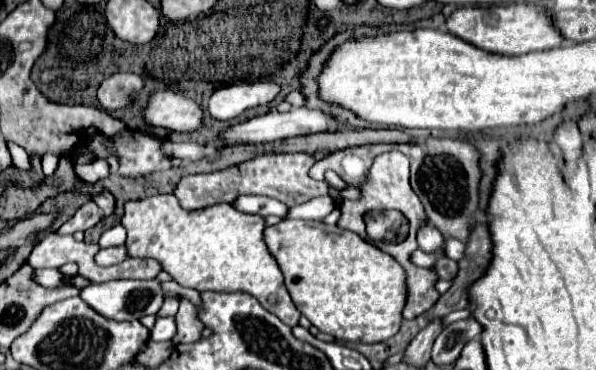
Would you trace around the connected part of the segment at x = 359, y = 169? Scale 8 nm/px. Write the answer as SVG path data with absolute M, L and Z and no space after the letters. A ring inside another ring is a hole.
M366 144L366 146L346 148L344 152L336 152L336 154L332 152L332 154L324 156L322 160L318 160L316 166L312 166L310 174L312 174L312 178L324 180L326 172L334 170L348 186L360 188L368 178L372 160L380 154L380 146L384 146L384 150L386 150L386 144L378 144L374 148L372 148L372 144ZM344 156L350 160L342 162Z

